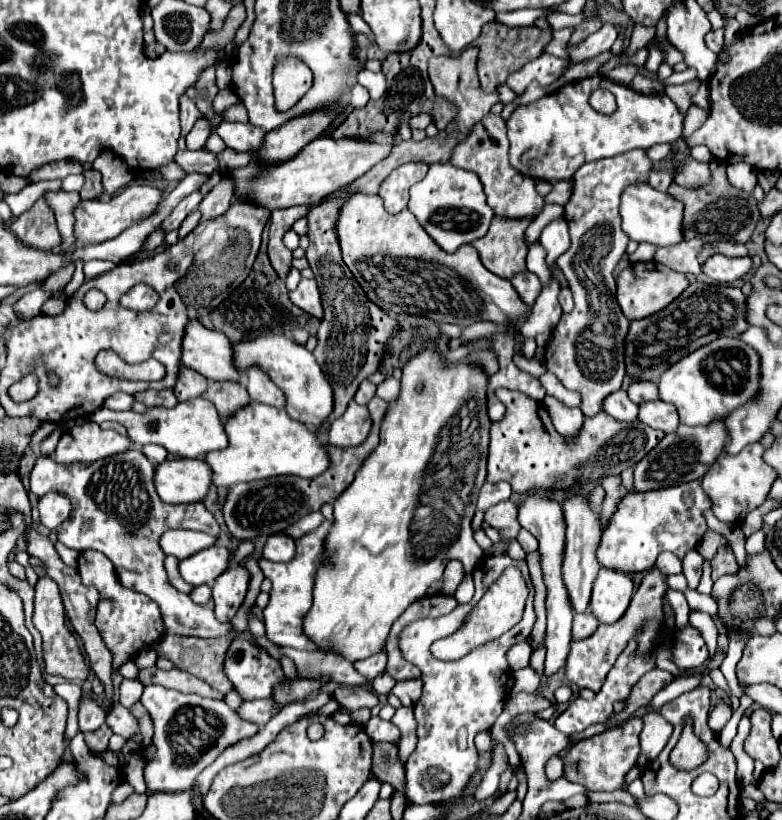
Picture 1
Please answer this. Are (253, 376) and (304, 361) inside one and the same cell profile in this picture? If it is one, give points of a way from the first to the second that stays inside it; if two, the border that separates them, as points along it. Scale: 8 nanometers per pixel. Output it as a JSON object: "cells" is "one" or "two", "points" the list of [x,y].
{"cells":"two","points":[[243,373],[250,366],[264,369],[265,373],[269,374],[271,381],[286,395],[286,408]]}

